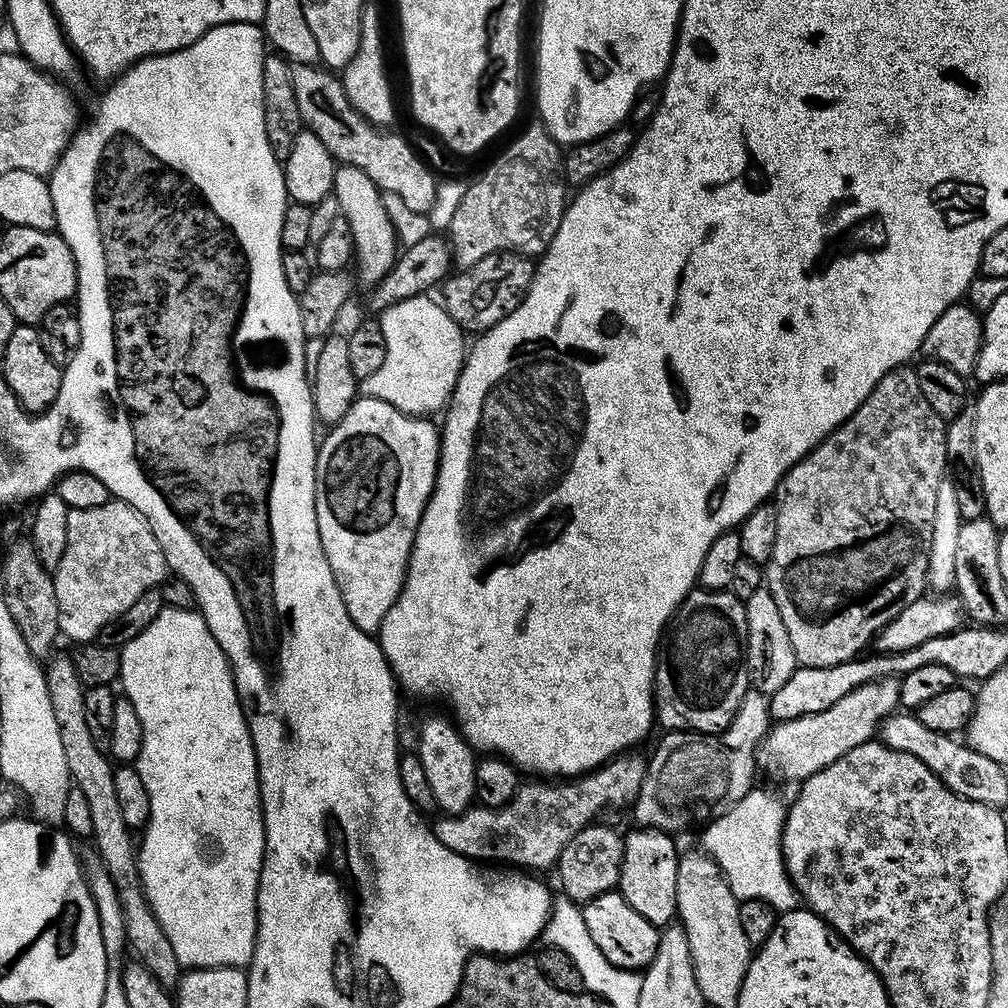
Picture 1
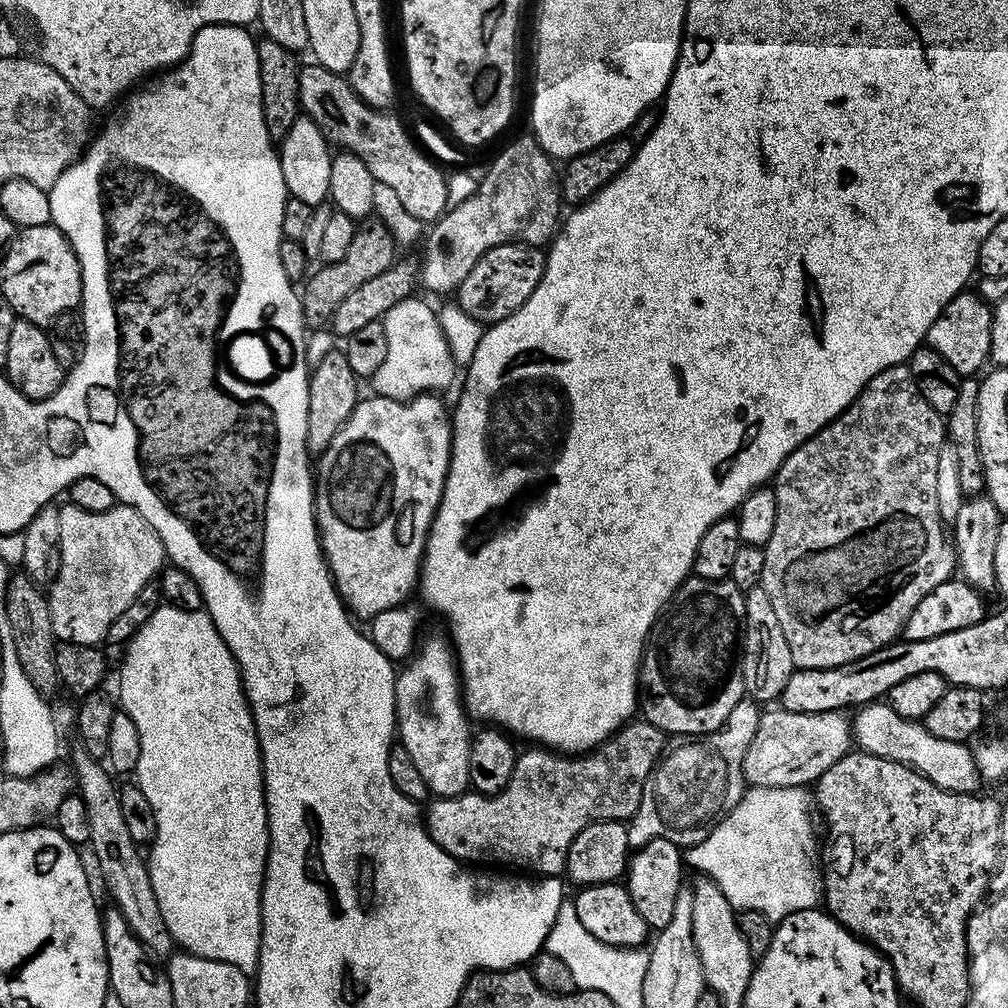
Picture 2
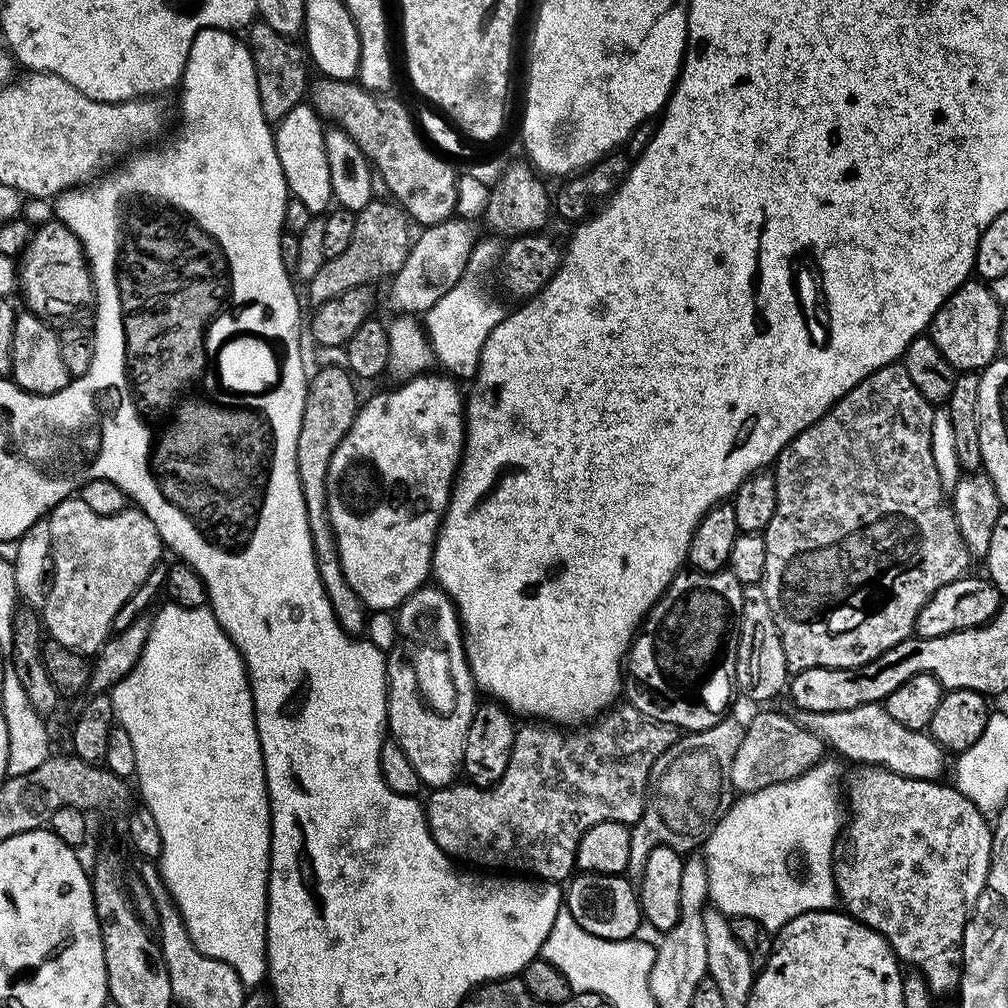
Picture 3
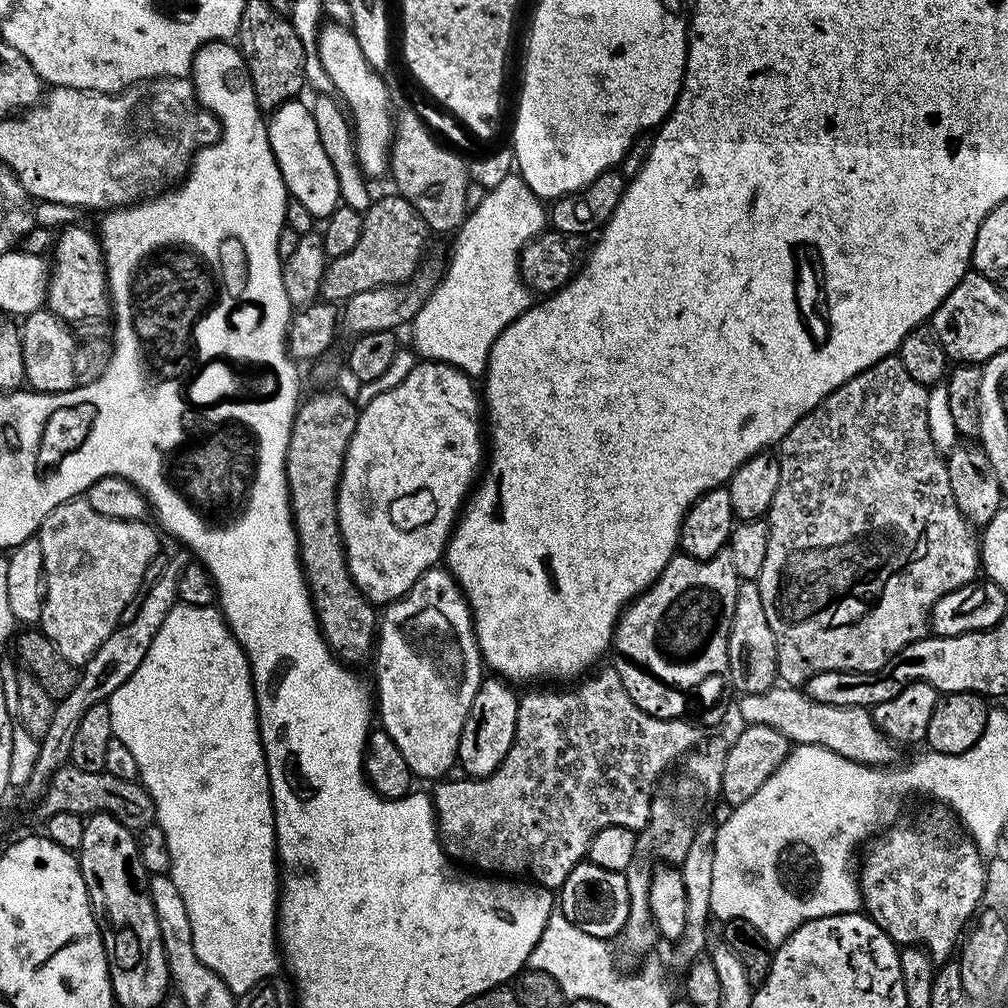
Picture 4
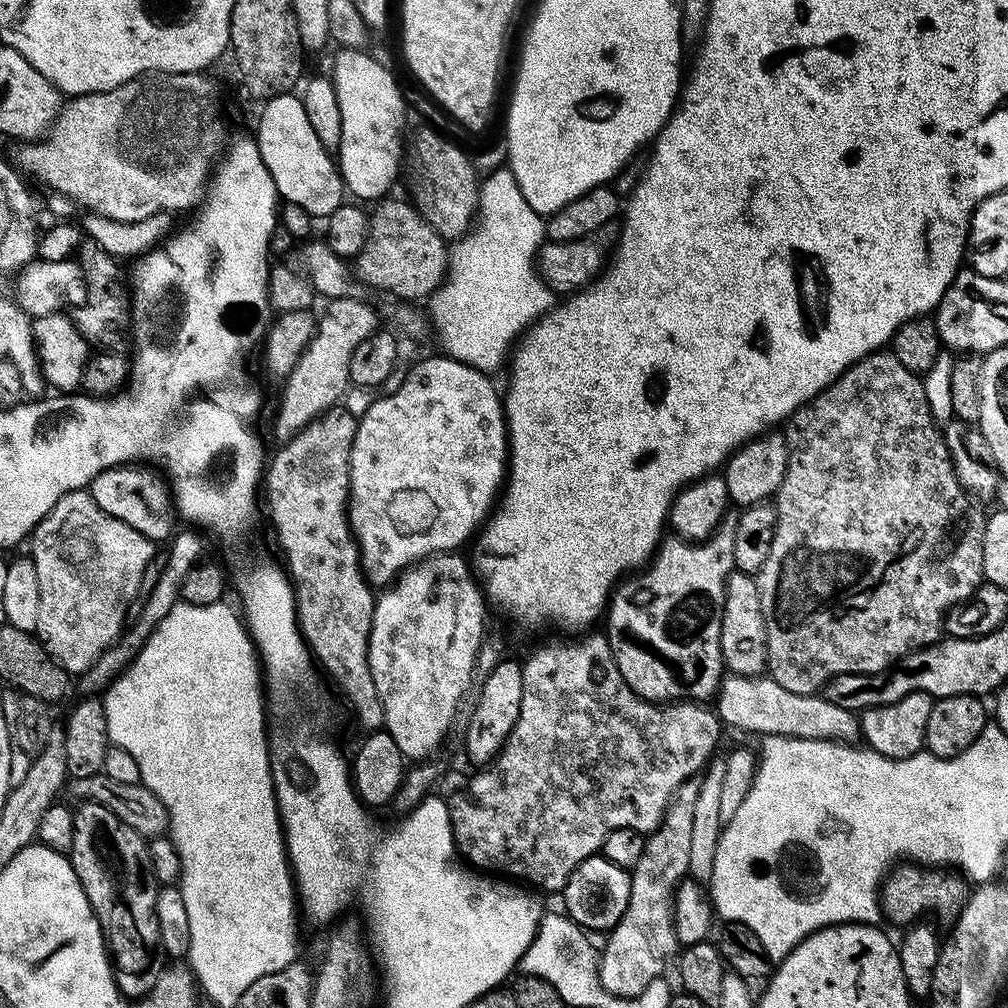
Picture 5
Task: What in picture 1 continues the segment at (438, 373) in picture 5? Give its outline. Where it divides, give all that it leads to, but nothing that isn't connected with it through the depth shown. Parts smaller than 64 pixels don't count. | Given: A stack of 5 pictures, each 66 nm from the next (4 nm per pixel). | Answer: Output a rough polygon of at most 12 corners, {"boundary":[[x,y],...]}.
{"boundary":[[361,395],[316,454],[318,538],[379,633],[441,429]]}

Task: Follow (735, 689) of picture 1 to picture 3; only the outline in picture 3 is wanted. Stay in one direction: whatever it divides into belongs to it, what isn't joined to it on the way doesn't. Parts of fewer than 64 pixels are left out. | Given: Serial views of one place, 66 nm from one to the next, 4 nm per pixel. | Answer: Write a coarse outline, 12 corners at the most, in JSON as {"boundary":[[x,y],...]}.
{"boundary":[[680,571],[628,649],[622,692],[684,734],[736,687],[744,585]]}

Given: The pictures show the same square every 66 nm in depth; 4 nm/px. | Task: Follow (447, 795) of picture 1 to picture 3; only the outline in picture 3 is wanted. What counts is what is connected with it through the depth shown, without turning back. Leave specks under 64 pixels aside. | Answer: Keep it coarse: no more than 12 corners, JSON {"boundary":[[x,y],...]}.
{"boundary":[[440,587],[400,605],[387,731],[421,785],[462,776],[478,689]]}

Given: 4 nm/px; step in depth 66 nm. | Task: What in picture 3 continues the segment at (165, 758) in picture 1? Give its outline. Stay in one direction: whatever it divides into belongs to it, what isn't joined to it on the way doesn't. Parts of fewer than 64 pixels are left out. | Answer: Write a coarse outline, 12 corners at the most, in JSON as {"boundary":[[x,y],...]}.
{"boundary":[[211,607],[111,689],[189,938],[268,974],[272,811]]}

